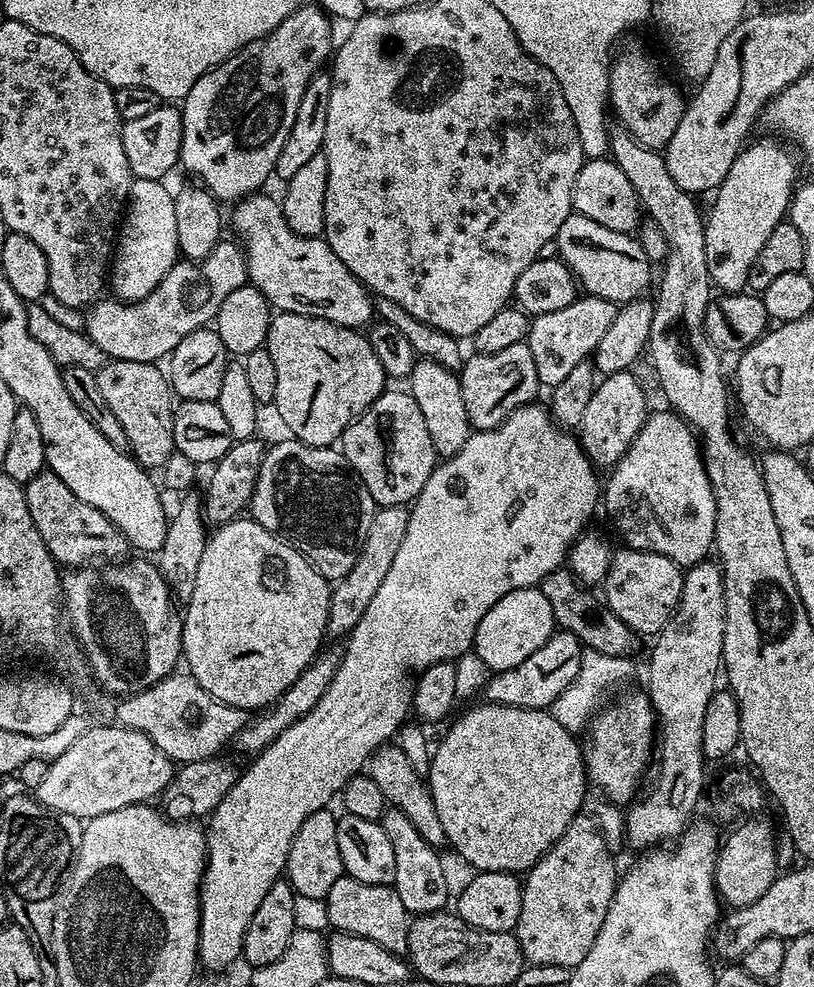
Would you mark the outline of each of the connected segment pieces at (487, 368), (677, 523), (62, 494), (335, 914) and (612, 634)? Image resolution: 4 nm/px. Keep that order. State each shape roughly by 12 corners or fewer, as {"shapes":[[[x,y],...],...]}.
{"shapes":[[[526,342],[469,355],[458,375],[473,429],[497,428],[542,388]],[[653,411],[602,488],[623,543],[681,569],[716,542],[700,442]],[[58,474],[23,489],[53,560],[116,560],[126,539]],[[345,874],[326,907],[335,931],[407,953],[410,914],[395,887]],[[567,567],[538,585],[556,628],[598,654],[642,643]]]}

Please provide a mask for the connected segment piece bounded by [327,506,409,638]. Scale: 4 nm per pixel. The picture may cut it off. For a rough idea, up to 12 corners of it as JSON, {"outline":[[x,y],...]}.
{"outline":[[377,507],[350,574],[331,585],[329,637],[347,637],[406,538],[409,509]]}

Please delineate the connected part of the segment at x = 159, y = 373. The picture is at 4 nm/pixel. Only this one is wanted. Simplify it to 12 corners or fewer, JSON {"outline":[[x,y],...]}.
{"outline":[[109,359],[98,391],[132,459],[163,468],[176,451],[165,369]]}

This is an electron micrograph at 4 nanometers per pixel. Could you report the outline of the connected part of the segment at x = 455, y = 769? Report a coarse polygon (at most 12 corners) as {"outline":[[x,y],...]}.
{"outline":[[468,708],[427,774],[476,872],[527,873],[584,804],[551,714]]}

